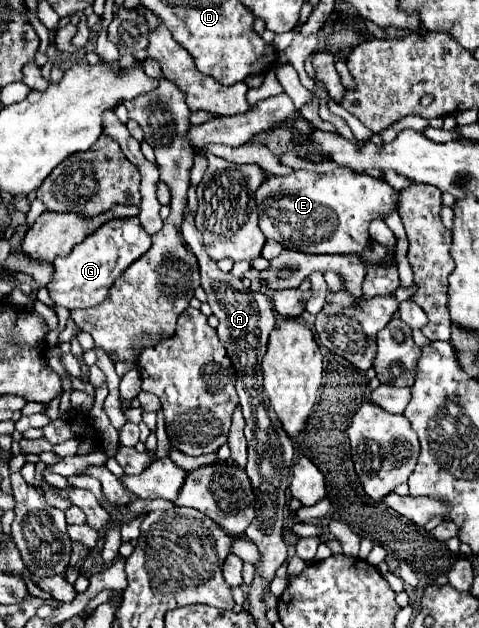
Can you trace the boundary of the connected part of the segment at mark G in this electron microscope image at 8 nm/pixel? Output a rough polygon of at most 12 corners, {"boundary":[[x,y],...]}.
{"boundary":[[113,218],[53,260],[51,300],[91,308],[151,246],[139,218]]}

